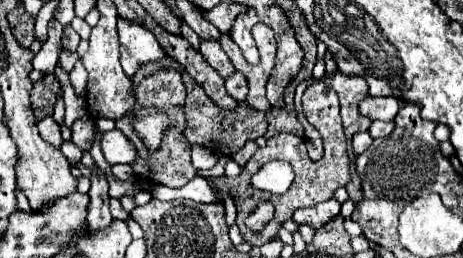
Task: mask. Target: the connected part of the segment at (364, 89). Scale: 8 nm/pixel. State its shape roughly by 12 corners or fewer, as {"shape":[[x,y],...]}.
{"shape":[[337,70],[324,81],[339,95],[340,116],[348,142],[368,130],[370,120],[358,112],[368,96],[360,76]]}

